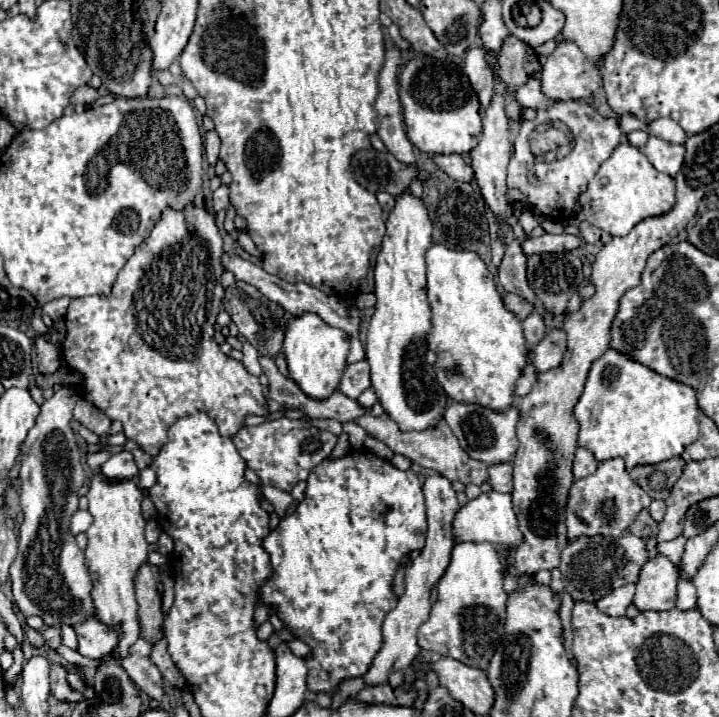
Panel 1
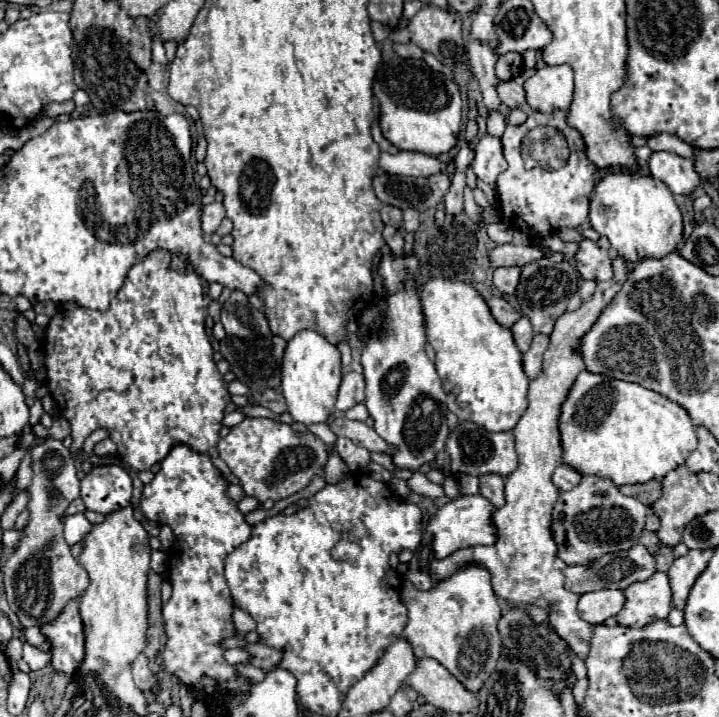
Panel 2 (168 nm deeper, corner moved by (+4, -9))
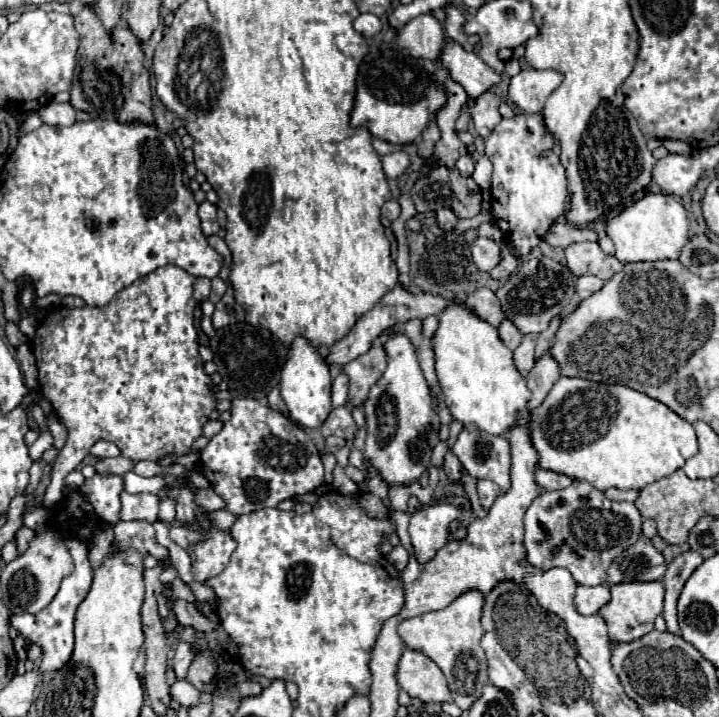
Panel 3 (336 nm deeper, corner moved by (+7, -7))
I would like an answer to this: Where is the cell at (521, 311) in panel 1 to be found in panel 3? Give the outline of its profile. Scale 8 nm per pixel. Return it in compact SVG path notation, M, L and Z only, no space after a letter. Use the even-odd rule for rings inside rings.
M477 289L475 293L471 293L467 297L465 305L471 307L481 319L491 323L493 327L501 325L501 321L505 319L501 303L497 301L497 297L495 297L495 293L491 289Z

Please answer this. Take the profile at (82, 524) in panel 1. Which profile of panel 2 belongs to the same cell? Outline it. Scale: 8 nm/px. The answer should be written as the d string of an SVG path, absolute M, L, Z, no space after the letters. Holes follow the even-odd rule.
M84 513L68 515L64 521L64 539L68 545L84 541L84 537L92 531L92 523L84 517Z

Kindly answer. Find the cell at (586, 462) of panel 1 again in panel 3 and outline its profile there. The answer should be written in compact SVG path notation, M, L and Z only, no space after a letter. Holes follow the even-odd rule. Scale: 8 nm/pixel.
M537 469L535 473L535 481L543 491L553 491L553 489L565 489L573 483L571 477L555 473L555 471L547 471L547 469Z

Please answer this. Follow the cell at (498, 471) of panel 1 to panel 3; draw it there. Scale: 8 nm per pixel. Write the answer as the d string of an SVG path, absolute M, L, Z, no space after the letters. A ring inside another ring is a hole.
M479 479L477 481L477 491L479 491L479 499L481 499L483 509L489 509L493 505L493 501L501 495L499 485L489 481L489 479Z

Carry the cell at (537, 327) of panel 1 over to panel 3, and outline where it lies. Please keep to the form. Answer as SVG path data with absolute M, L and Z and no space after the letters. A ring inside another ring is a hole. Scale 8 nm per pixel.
M505 319L505 321L499 325L499 337L501 337L501 341L503 341L511 351L515 351L517 345L521 343L521 339L523 339L521 331L519 331L509 319Z

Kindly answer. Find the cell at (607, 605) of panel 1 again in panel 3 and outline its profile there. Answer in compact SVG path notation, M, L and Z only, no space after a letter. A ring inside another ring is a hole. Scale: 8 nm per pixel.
M579 585L575 595L575 609L581 615L595 615L601 607L609 603L609 597L611 597L609 585L595 585L595 587Z

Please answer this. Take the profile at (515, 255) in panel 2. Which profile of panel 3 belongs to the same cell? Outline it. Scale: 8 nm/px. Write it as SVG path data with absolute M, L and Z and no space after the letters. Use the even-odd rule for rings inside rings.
M477 237L471 245L471 257L481 271L491 271L501 261L501 247L493 239Z

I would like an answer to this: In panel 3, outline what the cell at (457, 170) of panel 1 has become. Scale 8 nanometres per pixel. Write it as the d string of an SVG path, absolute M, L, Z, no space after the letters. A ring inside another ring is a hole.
M399 149L399 151L391 153L391 155L381 157L381 163L383 163L383 171L385 171L387 179L397 179L399 175L403 175L409 169L411 157L403 149Z

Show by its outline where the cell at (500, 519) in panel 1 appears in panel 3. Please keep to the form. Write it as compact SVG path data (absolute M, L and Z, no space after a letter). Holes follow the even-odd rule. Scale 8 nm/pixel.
M453 503L425 505L417 513L413 513L409 521L409 535L411 535L415 557L421 563L427 563L435 557L435 553L443 545L465 539L471 513L473 509L469 503L465 505L453 505ZM453 521L459 521L459 529L455 531L449 529Z

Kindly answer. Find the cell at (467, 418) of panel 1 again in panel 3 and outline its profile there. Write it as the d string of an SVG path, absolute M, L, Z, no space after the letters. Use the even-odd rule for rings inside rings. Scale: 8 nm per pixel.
M463 427L451 453L461 461L471 477L491 479L503 491L509 489L511 451L507 439L487 435L477 427Z

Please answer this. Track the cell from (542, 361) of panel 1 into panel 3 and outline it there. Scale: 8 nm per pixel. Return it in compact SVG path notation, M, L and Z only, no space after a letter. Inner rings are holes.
M535 333L525 335L521 345L513 351L513 359L515 359L515 367L519 369L519 373L523 377L527 377L527 373L531 371L533 363L535 363L535 345L537 345L537 337Z

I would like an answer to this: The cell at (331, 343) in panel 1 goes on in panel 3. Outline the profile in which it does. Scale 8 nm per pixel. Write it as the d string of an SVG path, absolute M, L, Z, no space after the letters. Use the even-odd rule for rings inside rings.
M301 335L295 337L293 345L289 347L287 361L281 369L281 397L289 409L289 417L303 425L305 429L317 429L323 425L327 415L331 413L331 375L329 375L329 365L325 357L319 355L319 351Z

